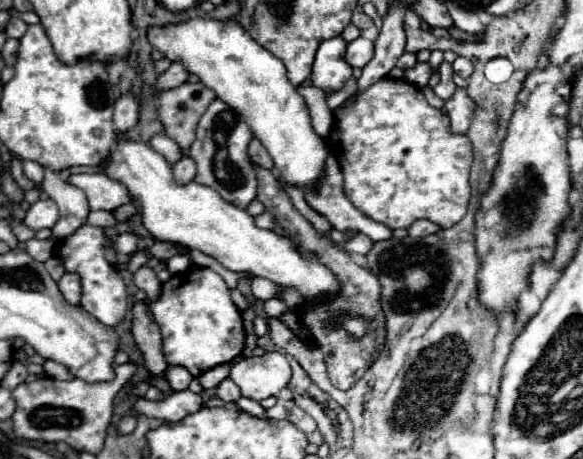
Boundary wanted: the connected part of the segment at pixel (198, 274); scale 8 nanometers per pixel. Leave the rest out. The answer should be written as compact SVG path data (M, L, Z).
M190 268L162 284L158 300L148 304L154 322L162 332L162 352L170 366L184 366L192 376L226 364L242 354L244 326L242 314L230 298L226 282L210 268Z

